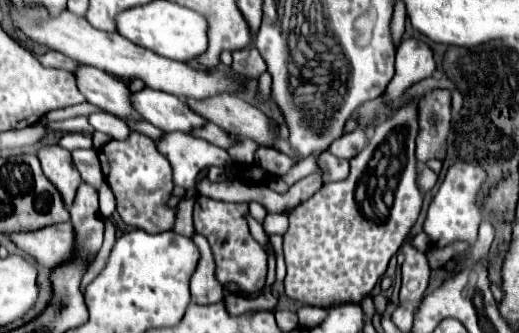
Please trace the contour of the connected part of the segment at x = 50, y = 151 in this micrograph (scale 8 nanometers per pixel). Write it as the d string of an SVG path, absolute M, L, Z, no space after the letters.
M43 146L37 156L41 160L45 176L59 188L65 204L69 206L75 198L75 190L81 184L79 172L71 160L71 152L61 146Z

